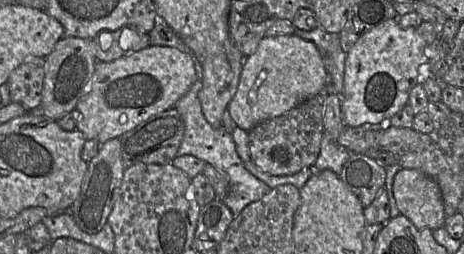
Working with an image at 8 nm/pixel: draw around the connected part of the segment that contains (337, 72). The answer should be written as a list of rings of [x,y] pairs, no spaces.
[[[319,26],[308,31],[296,29],[295,34],[312,41],[318,47],[323,60],[325,60],[329,82],[334,86],[337,94],[341,96],[347,53],[342,49],[340,34],[327,32]]]

